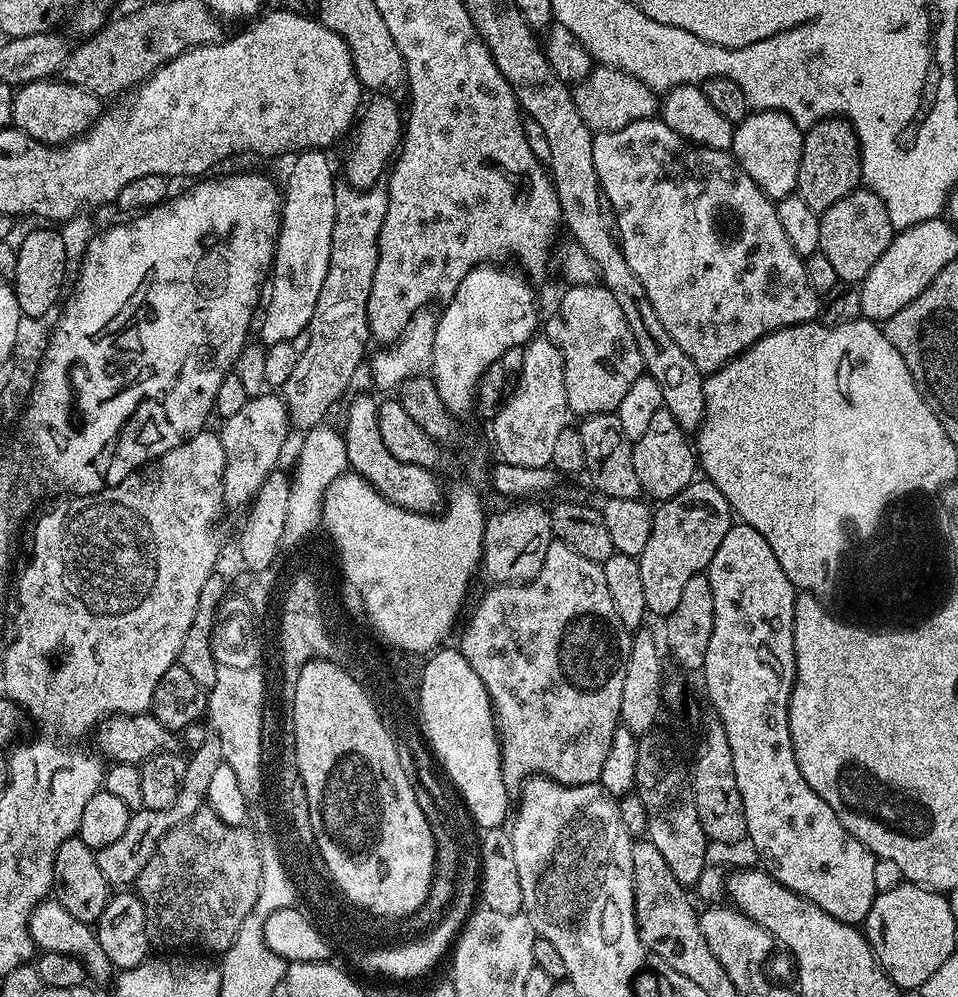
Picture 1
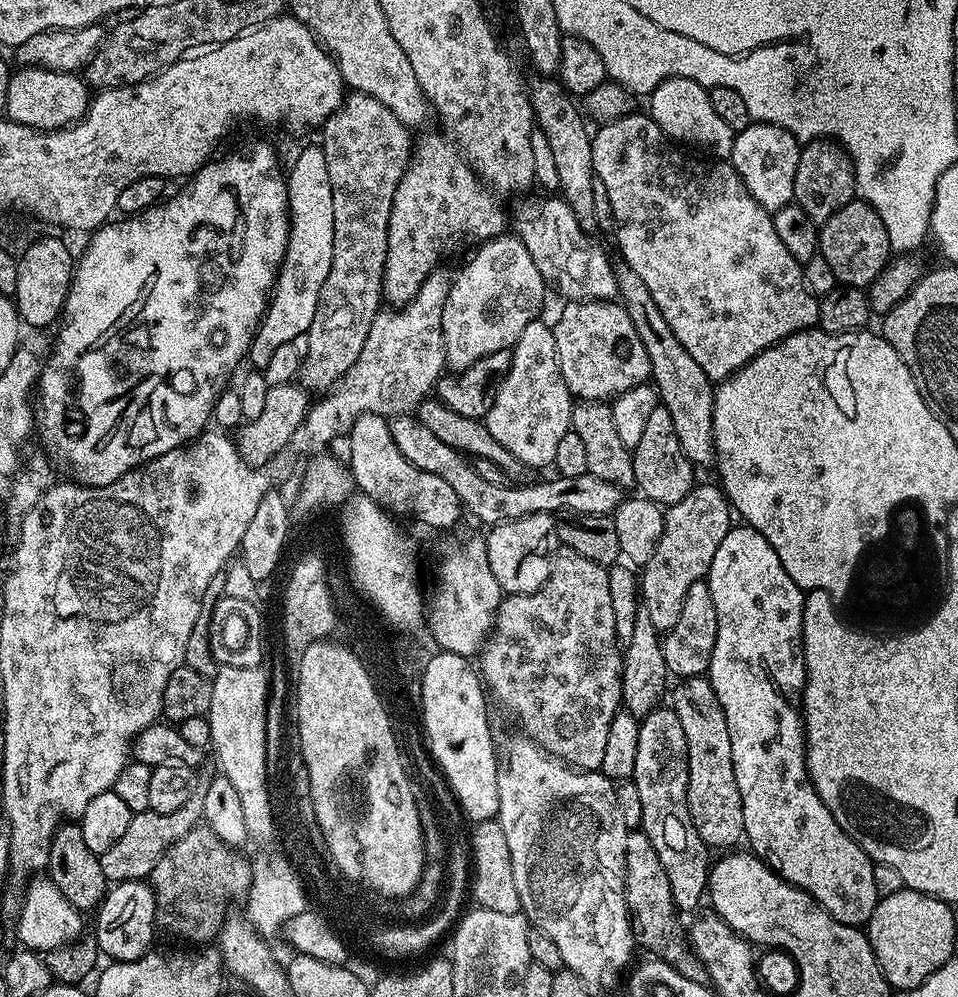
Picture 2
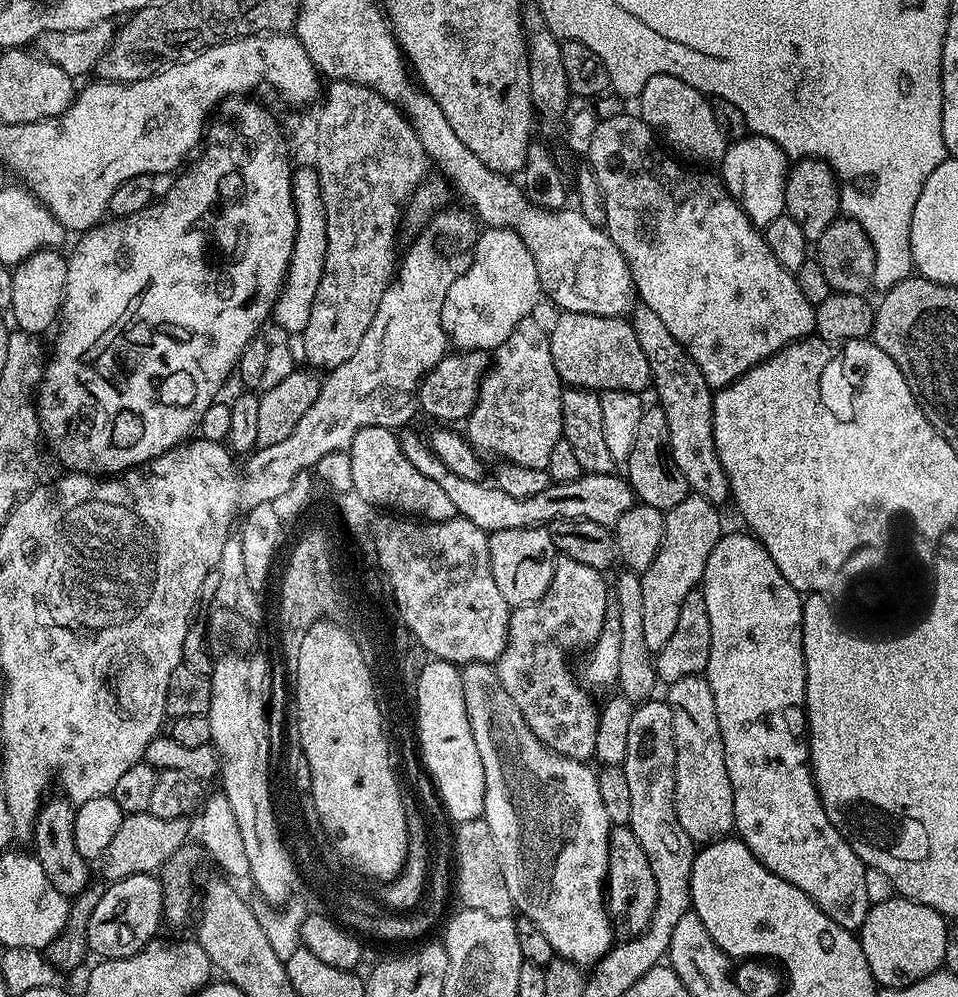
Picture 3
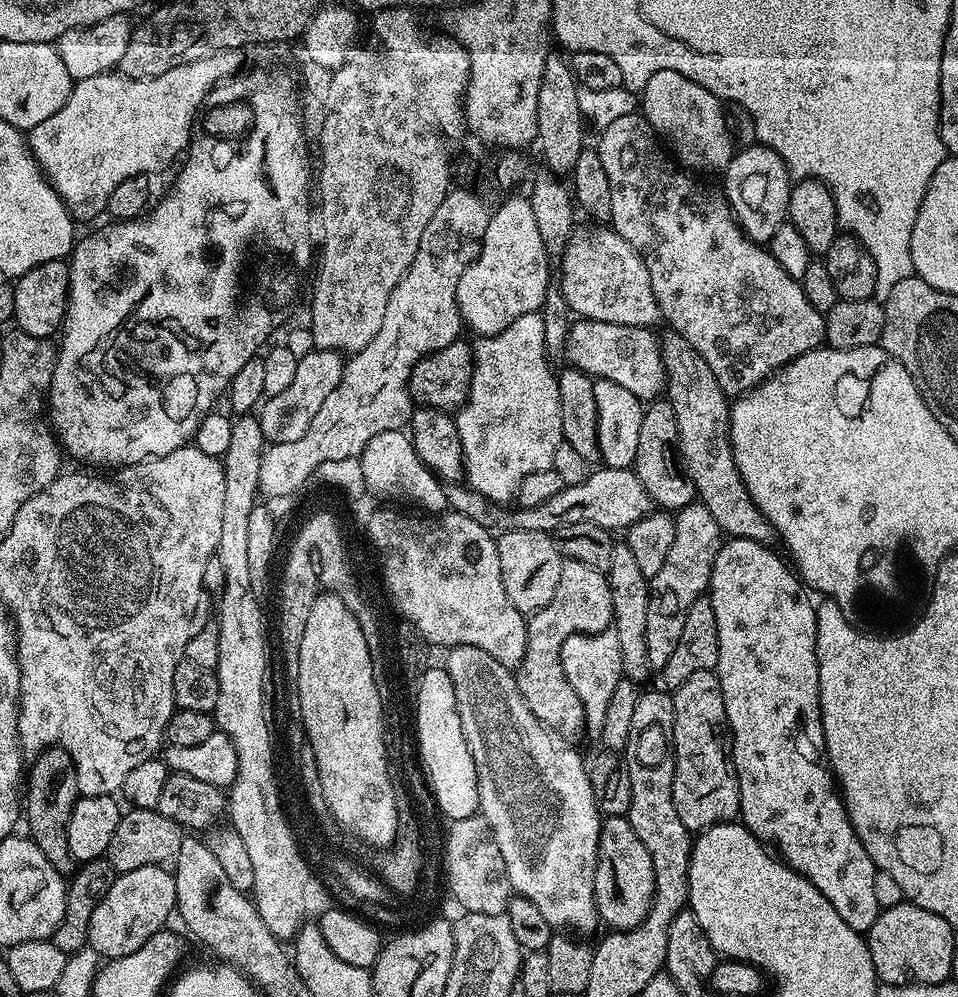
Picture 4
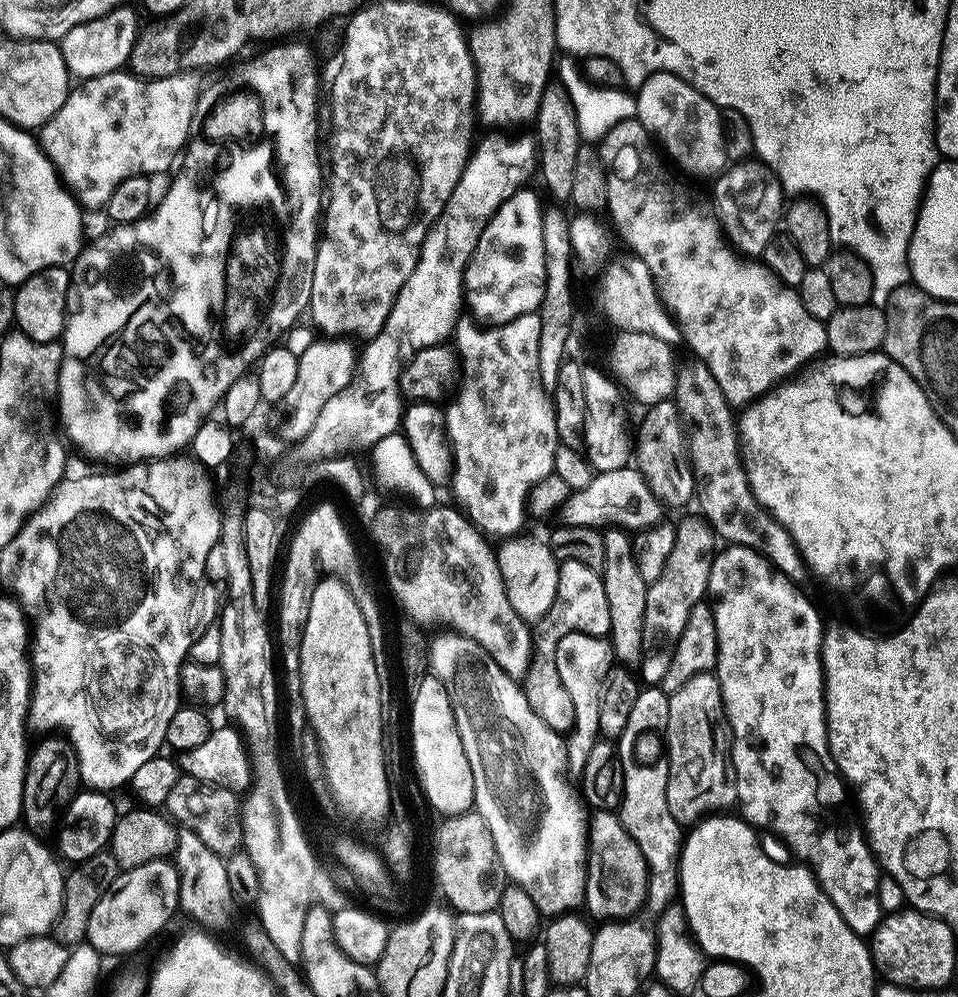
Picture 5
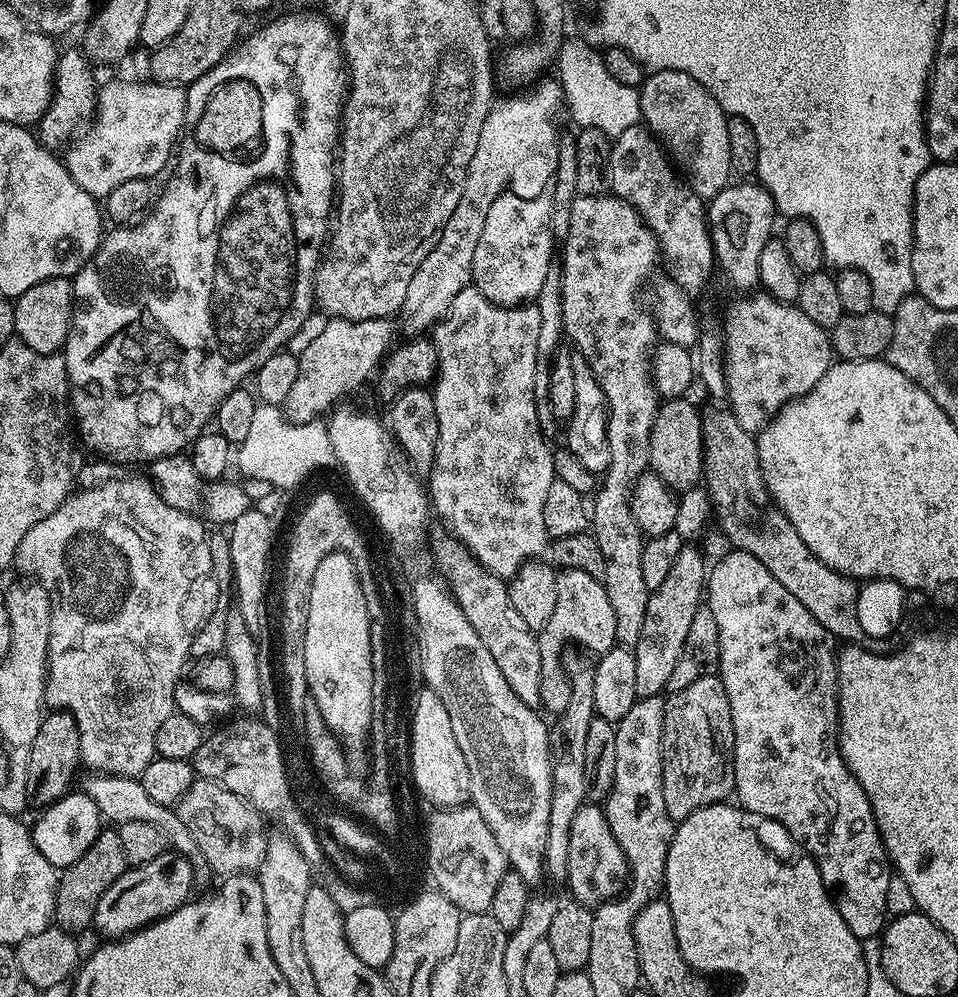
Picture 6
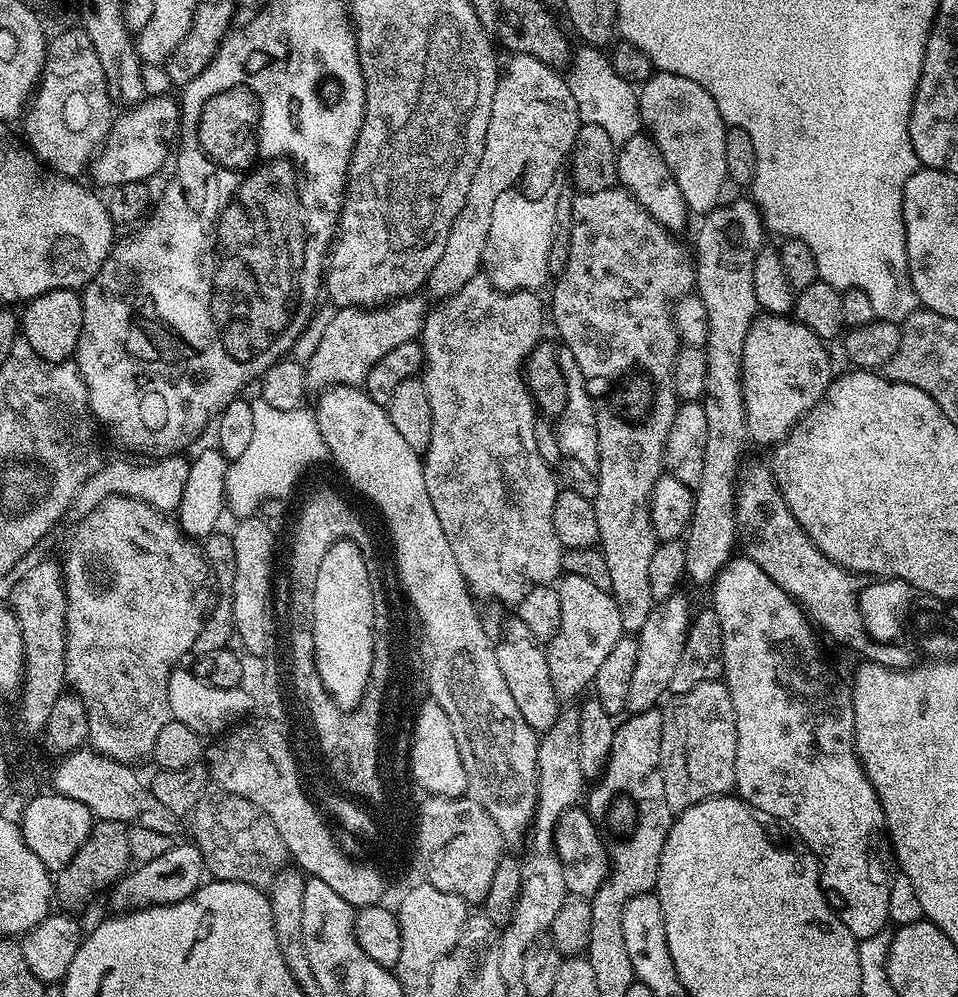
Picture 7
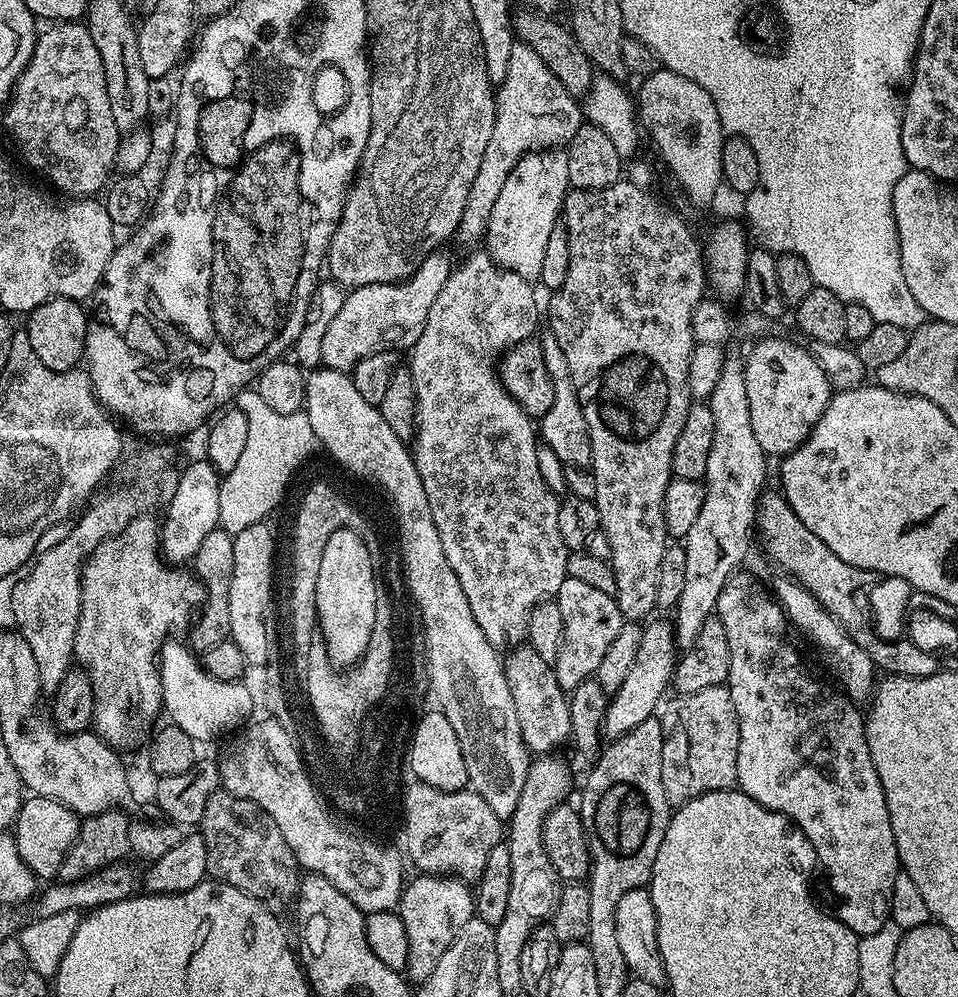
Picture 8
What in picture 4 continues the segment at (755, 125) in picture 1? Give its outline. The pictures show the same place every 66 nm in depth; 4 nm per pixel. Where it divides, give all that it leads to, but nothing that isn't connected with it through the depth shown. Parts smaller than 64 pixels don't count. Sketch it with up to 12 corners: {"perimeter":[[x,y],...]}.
{"perimeter":[[757,142],[723,169],[740,231],[767,245],[786,223],[784,161]]}

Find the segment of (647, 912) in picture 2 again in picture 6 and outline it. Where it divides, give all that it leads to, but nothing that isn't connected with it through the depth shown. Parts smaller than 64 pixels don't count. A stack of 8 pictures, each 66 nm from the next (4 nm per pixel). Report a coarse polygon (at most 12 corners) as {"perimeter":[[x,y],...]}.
{"perimeter":[[603,807],[570,822],[567,887],[615,900],[626,854]]}

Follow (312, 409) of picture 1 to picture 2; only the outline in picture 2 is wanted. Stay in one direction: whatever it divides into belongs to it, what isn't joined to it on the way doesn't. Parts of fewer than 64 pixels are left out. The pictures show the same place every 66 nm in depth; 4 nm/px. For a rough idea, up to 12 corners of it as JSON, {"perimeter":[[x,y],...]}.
{"perimeter":[[349,91],[323,124],[334,258],[298,383],[328,392],[381,311],[409,128]]}

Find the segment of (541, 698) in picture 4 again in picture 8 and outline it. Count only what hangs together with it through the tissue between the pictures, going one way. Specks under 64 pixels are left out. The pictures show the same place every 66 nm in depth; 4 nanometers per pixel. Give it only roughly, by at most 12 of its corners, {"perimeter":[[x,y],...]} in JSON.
{"perimeter":[[565,576],[556,677],[595,677],[626,622],[613,597]]}

